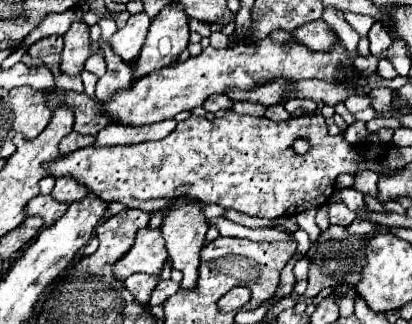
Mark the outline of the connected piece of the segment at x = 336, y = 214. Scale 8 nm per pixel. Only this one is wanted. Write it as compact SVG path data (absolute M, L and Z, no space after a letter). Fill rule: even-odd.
M328 203L328 217L332 225L342 225L342 227L348 227L356 219L356 215L344 203Z

